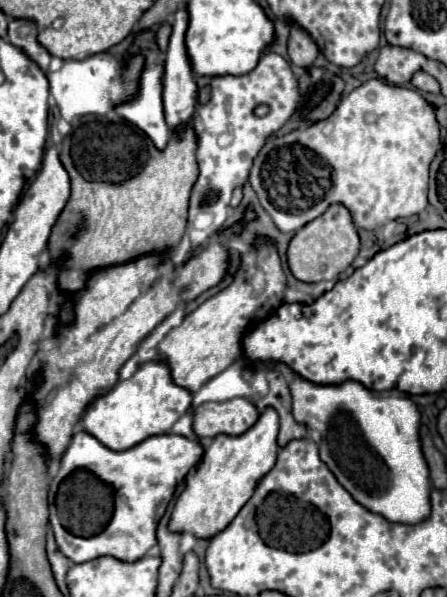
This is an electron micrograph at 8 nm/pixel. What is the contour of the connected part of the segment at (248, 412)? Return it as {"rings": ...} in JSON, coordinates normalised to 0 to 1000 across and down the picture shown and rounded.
{"rings":[[[553,667],[468,673],[432,687],[432,724],[445,734],[477,734],[485,727],[535,730],[557,720],[575,700],[579,690]]]}

